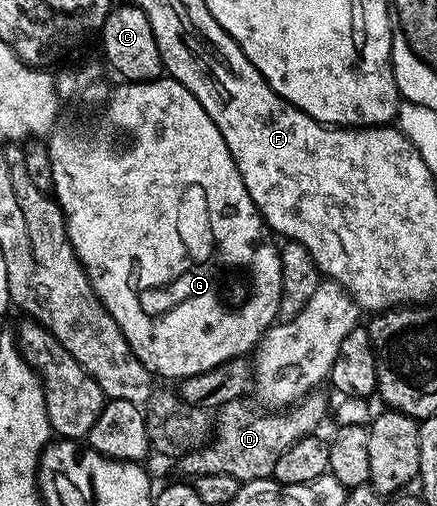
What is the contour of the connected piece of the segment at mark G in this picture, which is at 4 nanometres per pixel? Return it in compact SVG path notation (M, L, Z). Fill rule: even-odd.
M163 76L155 78L153 82L123 81L113 89L118 93L118 98L110 98L114 102L114 118L118 121L118 126L122 126L122 130L130 130L130 134L134 134L134 146L130 146L130 150L110 150L110 146L94 146L94 142L86 142L86 138L70 138L70 134L58 134L54 129L51 130L48 137L54 141L54 146L46 146L46 151L52 160L52 197L66 217L68 240L85 268L96 296L124 332L124 340L128 340L140 364L144 364L151 375L159 379L183 380L215 369L233 358L249 355L264 332L274 325L282 295L280 250L277 245L269 246L266 243L272 238L271 231L263 222L252 196L248 196L244 180L240 180L232 152L228 152L228 144L224 144L224 136L220 136L220 128L216 128L212 116L204 112L200 100L196 100L196 96L192 96L192 92L184 88L184 84L180 84L175 78Z

